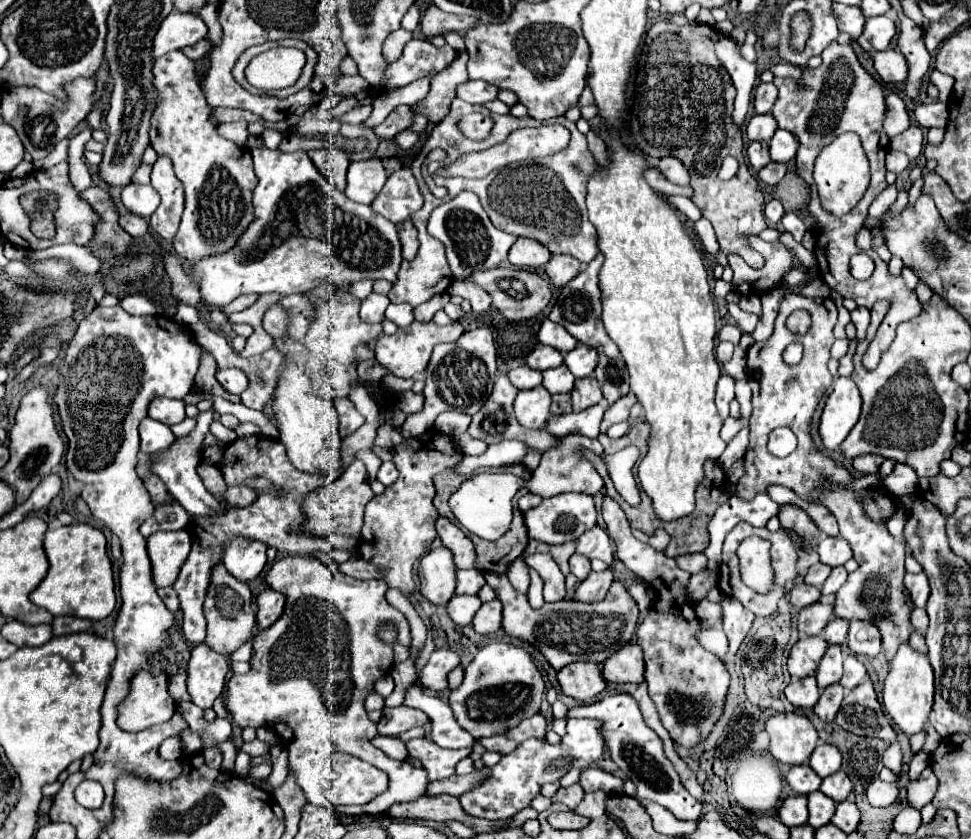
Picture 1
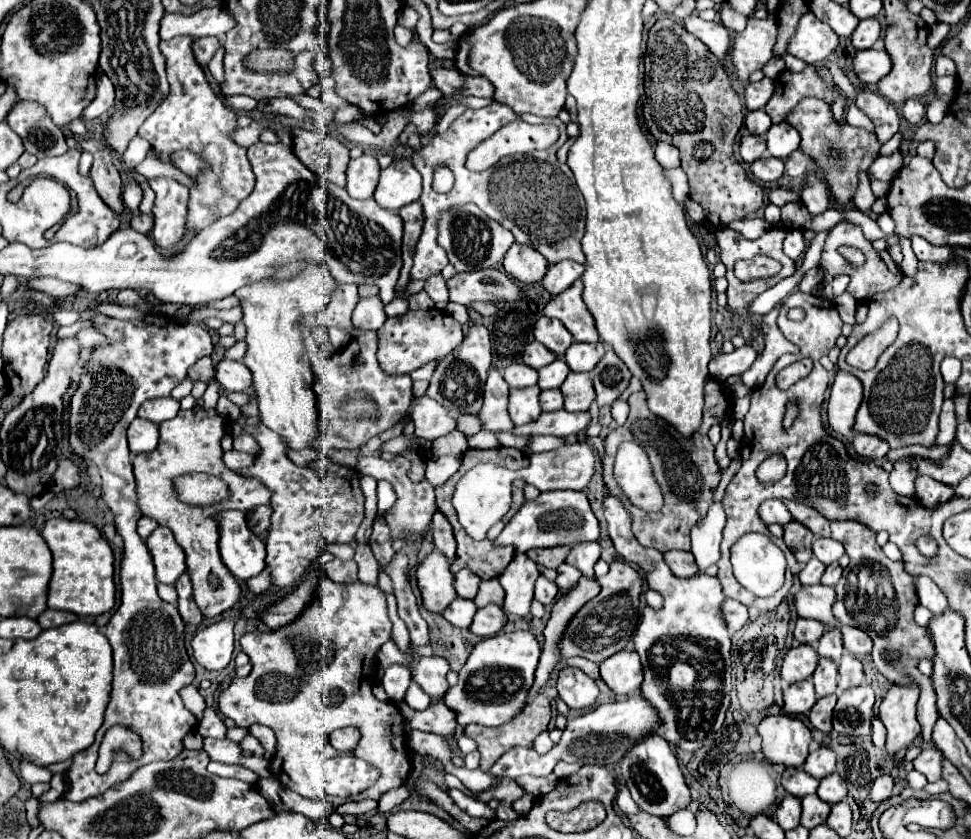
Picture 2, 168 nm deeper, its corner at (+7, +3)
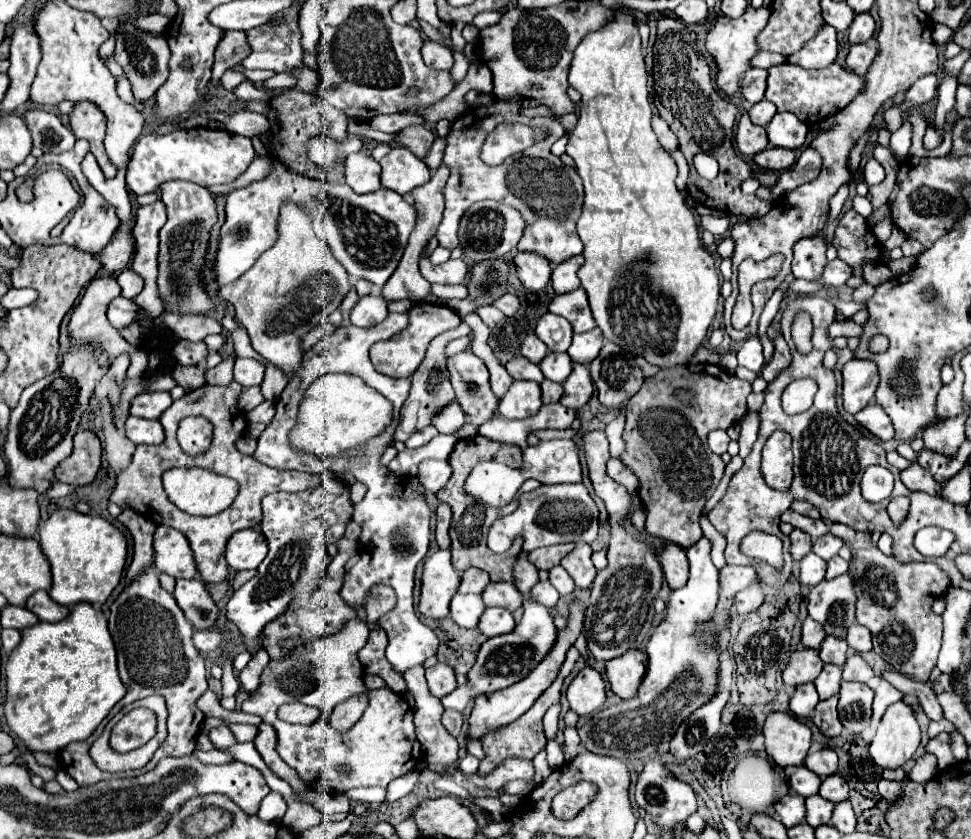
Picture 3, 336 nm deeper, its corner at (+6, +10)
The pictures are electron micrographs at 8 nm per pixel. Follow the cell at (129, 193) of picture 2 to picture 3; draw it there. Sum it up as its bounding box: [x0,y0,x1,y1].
[127,128,255,196]

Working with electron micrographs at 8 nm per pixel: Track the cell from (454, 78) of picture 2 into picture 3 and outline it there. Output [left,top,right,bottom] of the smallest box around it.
[421,38,453,70]

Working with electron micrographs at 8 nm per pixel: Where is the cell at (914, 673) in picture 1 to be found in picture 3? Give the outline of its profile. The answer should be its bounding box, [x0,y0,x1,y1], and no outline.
[869,700,921,768]

